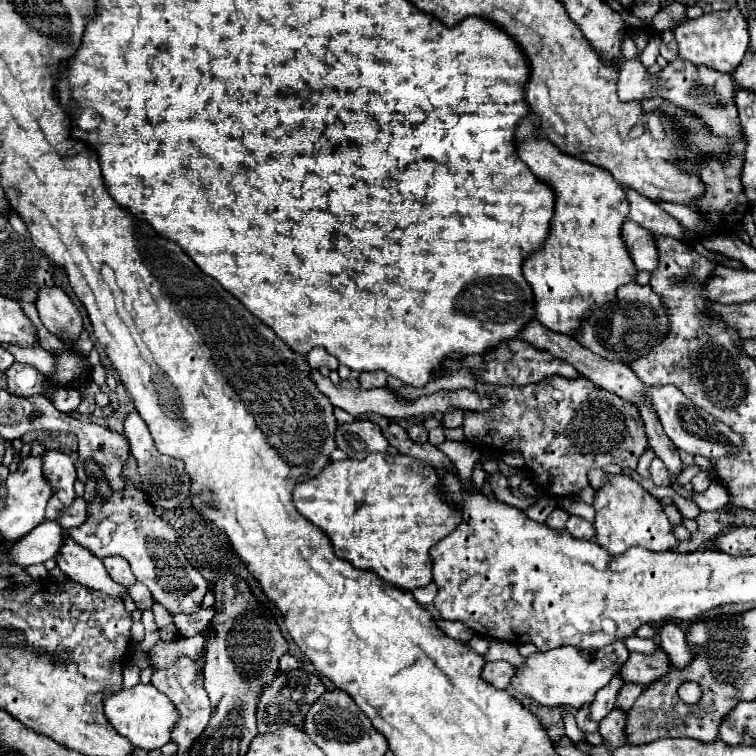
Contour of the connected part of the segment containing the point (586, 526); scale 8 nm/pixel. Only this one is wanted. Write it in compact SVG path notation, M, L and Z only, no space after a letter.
M570 516L566 522L566 530L578 540L592 540L594 538L594 526L580 516Z

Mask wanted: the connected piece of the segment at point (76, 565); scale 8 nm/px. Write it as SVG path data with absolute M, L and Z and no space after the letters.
M64 536L64 542L54 560L62 574L78 584L96 588L110 596L122 596L126 592L126 588L120 588L120 584L112 582L102 560L92 556L86 548L80 548L80 544L76 544L70 536Z

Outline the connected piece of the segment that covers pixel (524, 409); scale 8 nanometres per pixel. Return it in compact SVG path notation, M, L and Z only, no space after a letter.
M548 376L538 384L528 386L494 386L482 380L476 382L474 388L480 396L498 396L500 402L490 410L464 410L464 438L472 446L482 444L490 436L490 444L502 452L522 452L526 460L526 468L532 472L536 484L546 488L546 492L566 498L576 496L582 488L588 486L586 472L590 468L604 468L608 464L616 464L620 468L636 468L640 454L644 452L644 422L640 418L638 408L622 400L620 396L598 388L588 378L564 378L564 376Z

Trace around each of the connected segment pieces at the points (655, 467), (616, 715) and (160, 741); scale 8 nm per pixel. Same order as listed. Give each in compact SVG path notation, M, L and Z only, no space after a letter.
M660 458L652 460L652 464L650 464L650 478L654 480L656 486L670 486L668 470L664 468L664 462Z
M614 708L602 722L600 722L600 734L606 740L608 748L618 748L626 742L624 736L624 726L626 726L626 712L620 708Z
M138 684L130 690L122 688L110 694L104 700L104 716L120 736L128 738L134 748L142 748L142 750L156 750L168 744L172 724L176 722L174 704L168 700L168 696L158 692L152 684Z

